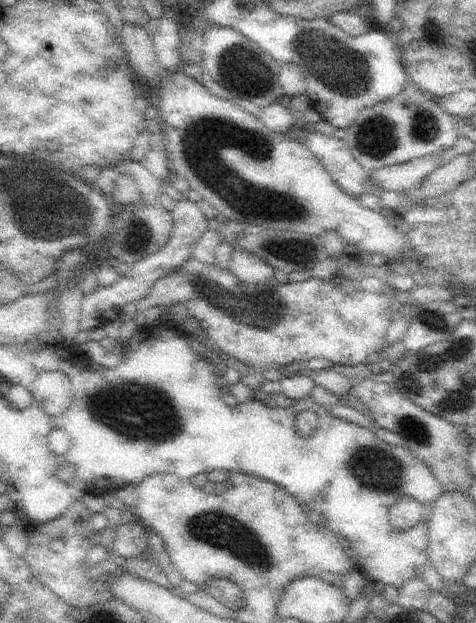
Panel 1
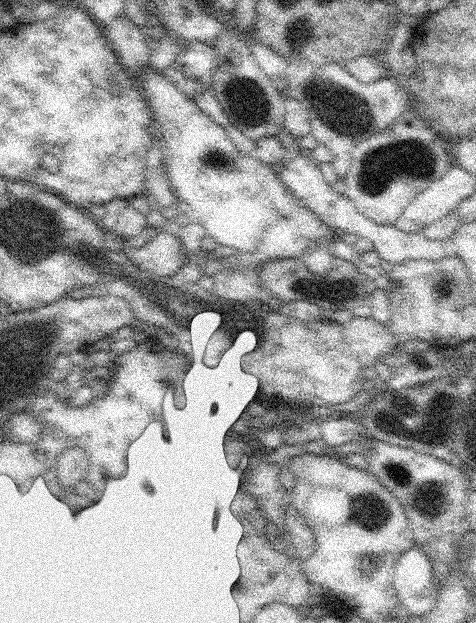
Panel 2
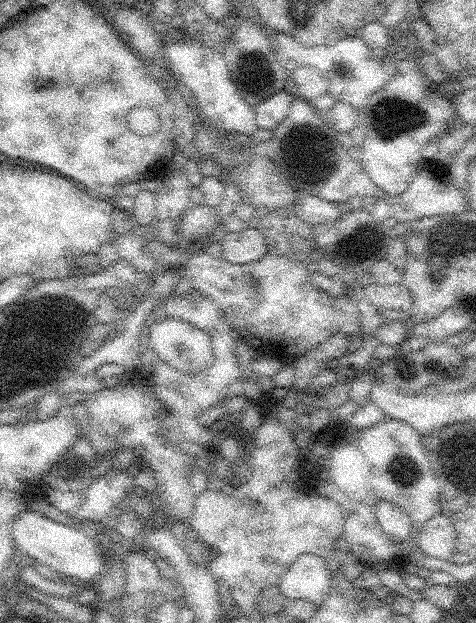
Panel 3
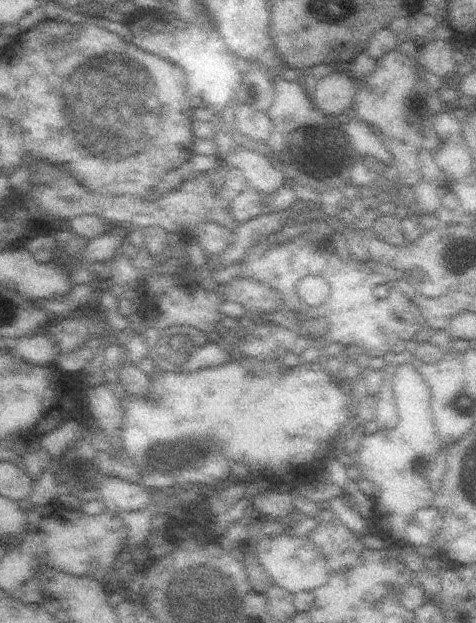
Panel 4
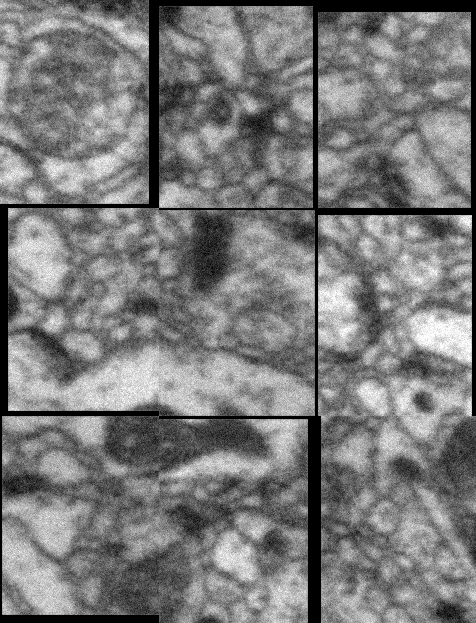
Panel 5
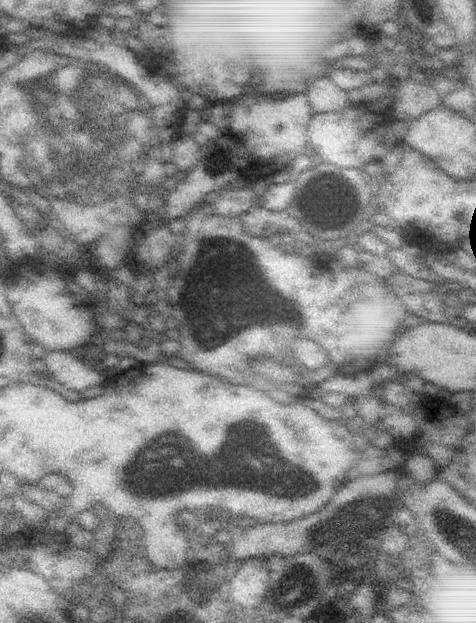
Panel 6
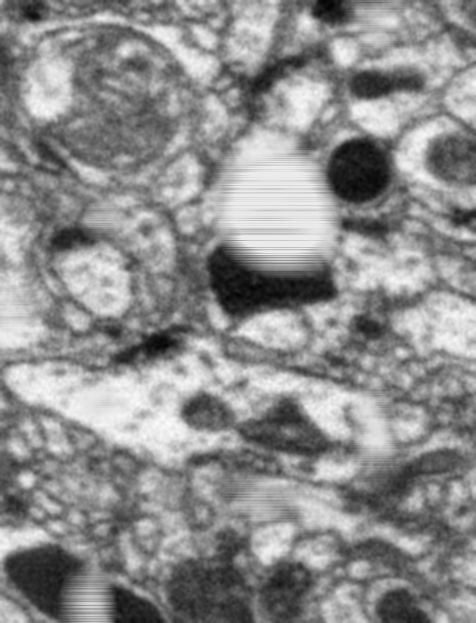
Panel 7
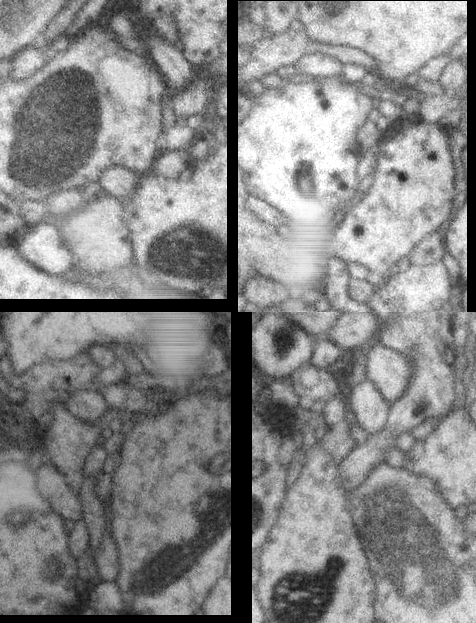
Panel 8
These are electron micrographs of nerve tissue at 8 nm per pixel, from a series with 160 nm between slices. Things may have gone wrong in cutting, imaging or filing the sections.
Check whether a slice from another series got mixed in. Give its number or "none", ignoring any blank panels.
8

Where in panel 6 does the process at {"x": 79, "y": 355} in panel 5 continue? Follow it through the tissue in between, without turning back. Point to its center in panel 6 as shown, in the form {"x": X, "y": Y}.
{"x": 70, "y": 369}

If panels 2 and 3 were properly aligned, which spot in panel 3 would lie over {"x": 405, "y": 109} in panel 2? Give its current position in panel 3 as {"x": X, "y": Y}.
{"x": 407, "y": 67}

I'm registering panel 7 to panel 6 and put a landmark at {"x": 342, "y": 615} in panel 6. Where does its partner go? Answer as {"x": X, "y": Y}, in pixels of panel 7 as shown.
{"x": 370, "y": 583}

